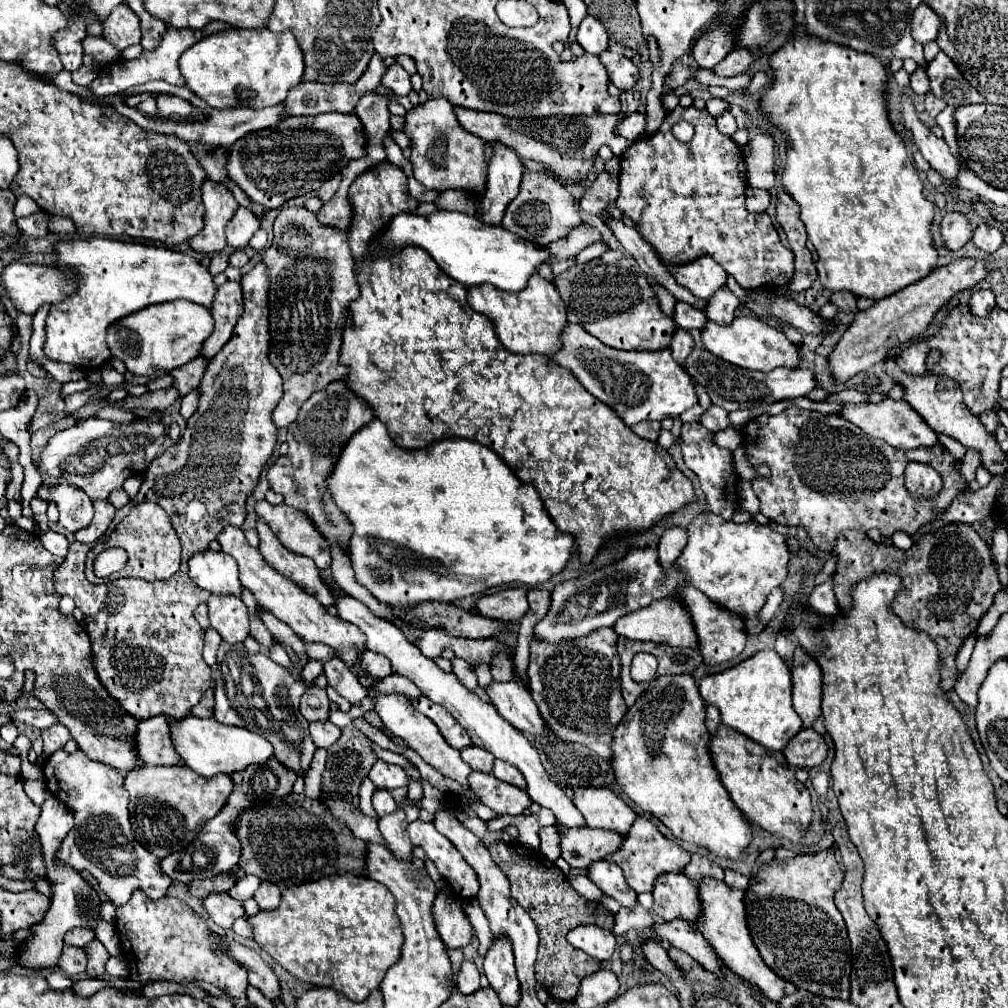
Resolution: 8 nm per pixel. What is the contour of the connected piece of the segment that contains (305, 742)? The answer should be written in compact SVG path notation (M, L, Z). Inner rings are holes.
M222 649L218 655L218 663L212 671L216 721L244 727L262 735L274 745L276 759L286 769L292 769L296 775L304 775L310 769L316 745L312 743L310 735L304 733L306 723L304 719L300 719L298 711L298 701L304 693L302 681L294 677L288 669L276 665L270 657L264 657L262 653L250 655L246 649ZM290 729L298 731L298 745L288 743L288 739L282 739Z

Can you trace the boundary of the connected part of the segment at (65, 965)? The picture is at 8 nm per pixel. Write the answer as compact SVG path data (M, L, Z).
M64 945L62 947L62 955L58 961L58 967L62 969L62 973L66 973L68 977L72 975L80 975L86 971L86 953L82 949L76 949L72 945Z

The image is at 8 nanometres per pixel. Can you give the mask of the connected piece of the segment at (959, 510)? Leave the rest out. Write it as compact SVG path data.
M992 477L988 487L982 487L978 491L970 491L966 489L964 495L960 495L954 505L956 509L948 509L948 513L944 517L940 517L944 523L980 523L984 517L988 517L992 513L994 507L994 493L1002 487L1000 477Z

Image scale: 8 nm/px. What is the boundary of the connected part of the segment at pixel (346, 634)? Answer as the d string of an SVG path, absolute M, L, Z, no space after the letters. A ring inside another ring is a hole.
M228 525L218 535L218 543L220 543L224 553L228 553L228 555L232 555L236 559L236 563L240 567L240 581L242 581L242 585L246 589L250 589L254 593L256 601L260 605L264 605L272 615L276 615L282 623L286 623L302 641L328 645L334 651L334 657L342 659L348 665L348 669L352 669L354 665L360 663L362 655L368 651L366 641L364 641L364 633L360 633L360 629L356 629L352 623L348 623L348 621L344 621L340 617L328 615L324 605L320 605L314 597L304 593L292 579L284 577L274 567L270 567L264 561L262 553L246 541L244 531L240 527Z

